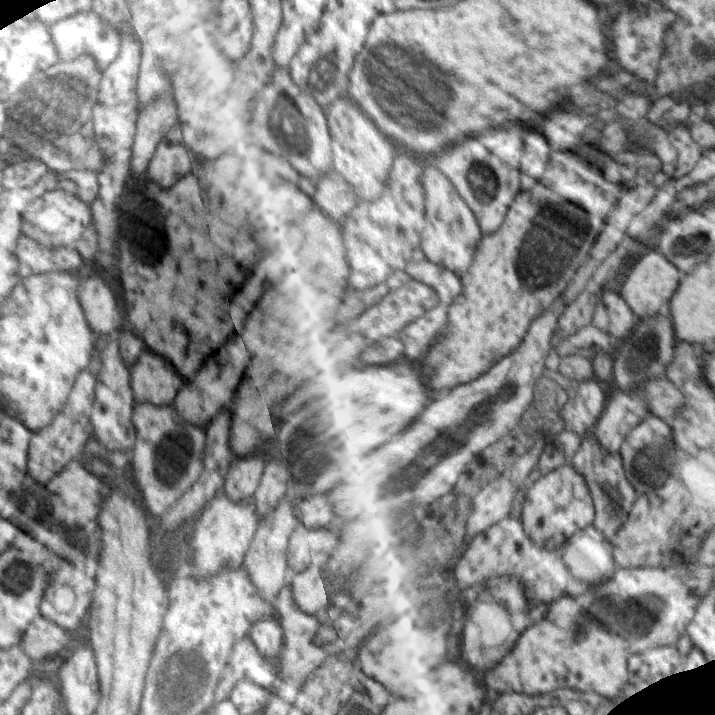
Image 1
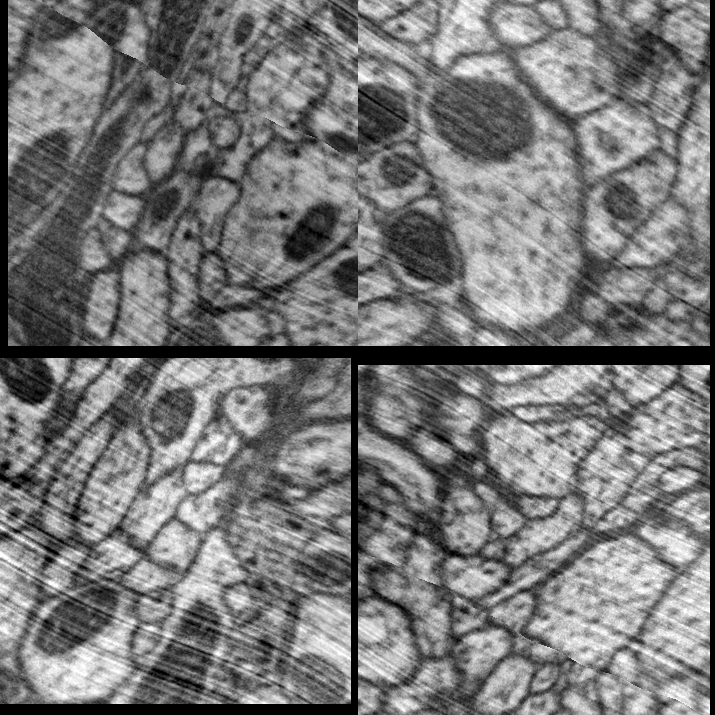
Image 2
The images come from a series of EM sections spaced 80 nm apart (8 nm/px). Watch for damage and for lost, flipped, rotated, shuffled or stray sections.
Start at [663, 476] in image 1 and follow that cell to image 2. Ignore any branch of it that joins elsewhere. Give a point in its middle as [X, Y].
[214, 199]

